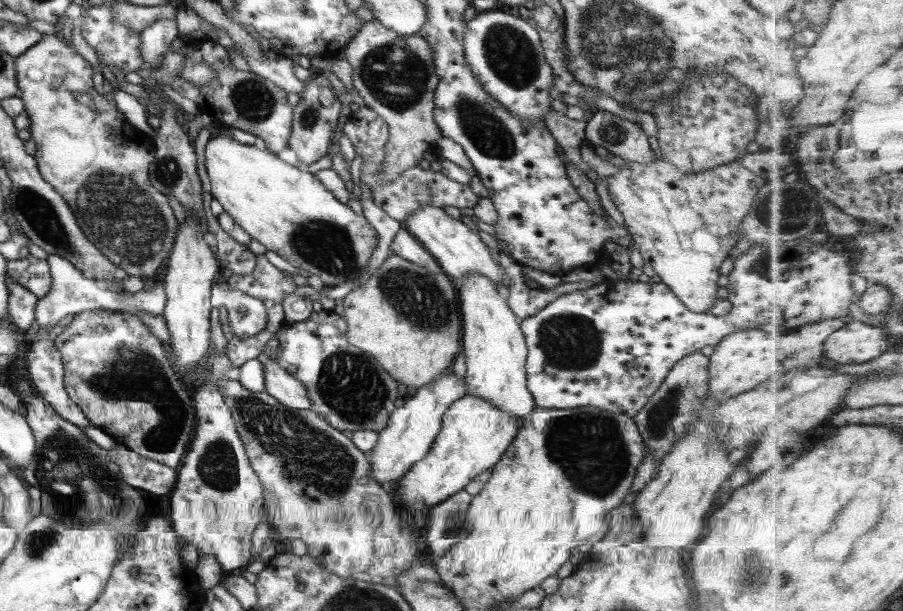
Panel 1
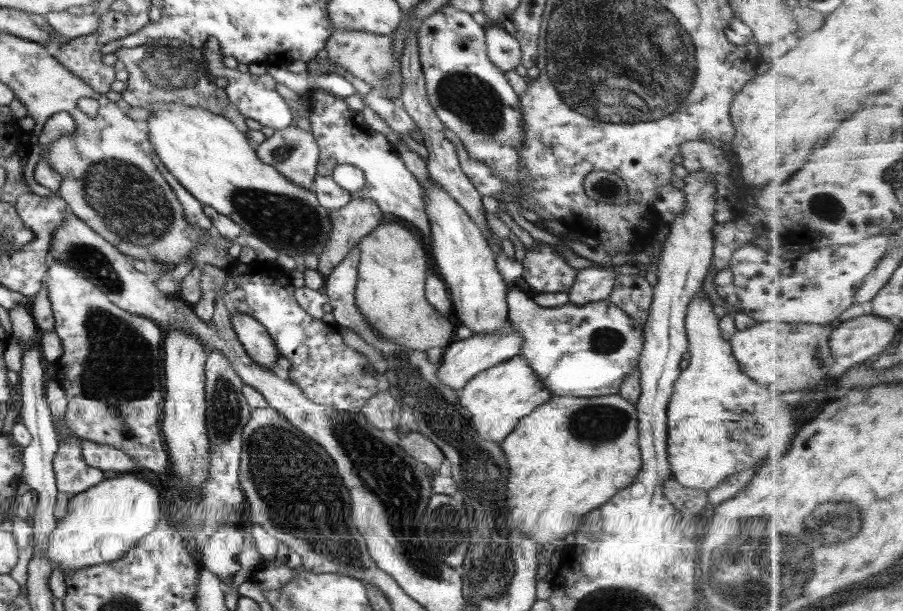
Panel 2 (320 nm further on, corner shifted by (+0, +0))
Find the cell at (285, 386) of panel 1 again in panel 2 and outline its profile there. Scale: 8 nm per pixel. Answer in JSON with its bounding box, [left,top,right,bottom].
[230,312,280,370]

